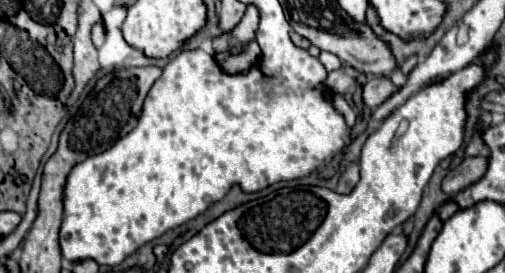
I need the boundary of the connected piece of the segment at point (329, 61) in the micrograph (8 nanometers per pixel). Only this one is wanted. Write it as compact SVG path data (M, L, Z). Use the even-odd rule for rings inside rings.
M320 51L320 63L326 67L326 71L334 71L334 69L340 69L342 67L342 63L340 63L340 59L336 57L336 55L332 55L332 53L328 53L328 51Z

